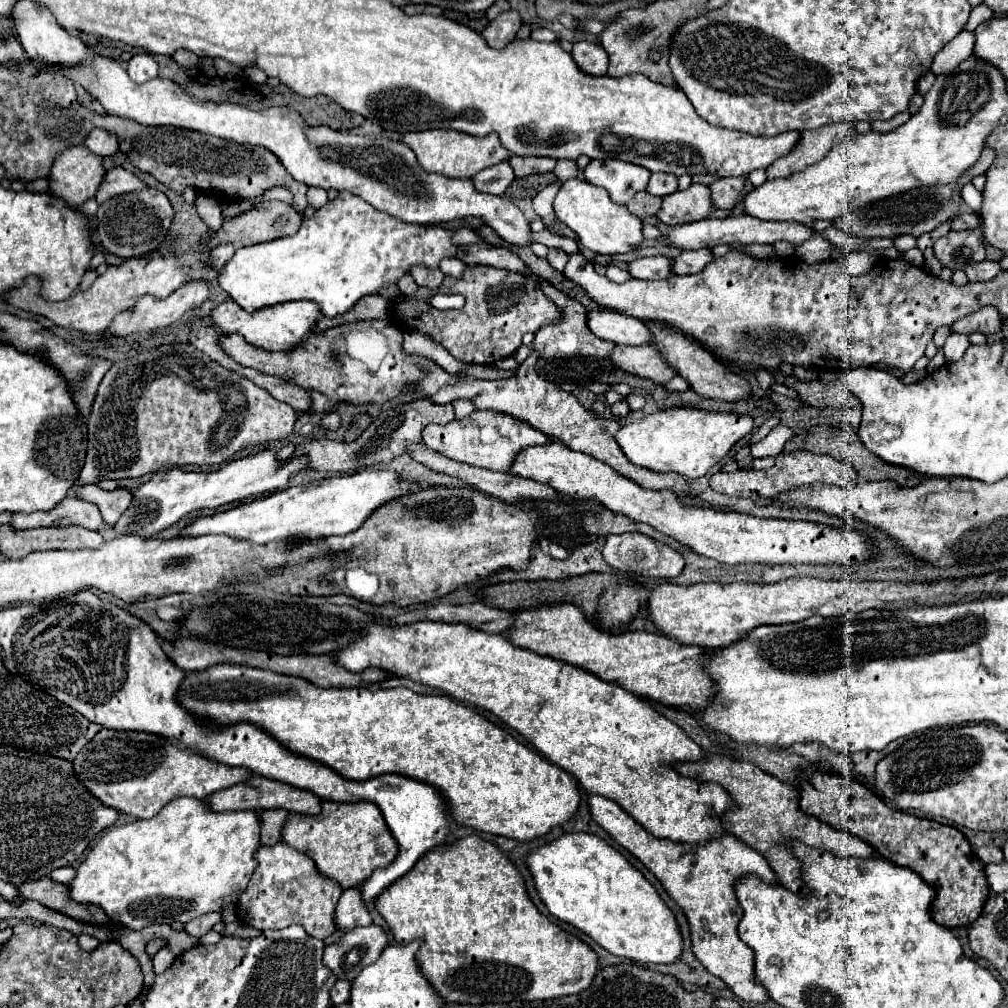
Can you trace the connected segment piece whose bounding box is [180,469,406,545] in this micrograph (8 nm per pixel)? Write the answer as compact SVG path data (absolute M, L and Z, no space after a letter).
M364 469L350 475L346 473L312 481L306 487L290 487L214 515L196 517L190 525L182 529L180 537L228 535L232 539L248 541L254 545L266 545L278 539L302 537L310 541L318 537L346 535L350 531L356 531L376 507L402 493L406 493L406 487L400 485L400 477L394 471Z

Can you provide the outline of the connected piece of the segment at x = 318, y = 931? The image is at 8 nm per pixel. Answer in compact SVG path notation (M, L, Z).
M280 841L272 847L260 847L256 859L258 867L236 905L236 909L240 909L240 923L260 931L284 929L298 923L316 939L326 939L338 931L338 925L334 923L334 907L342 895L342 887L338 887L330 877L324 877L310 857Z

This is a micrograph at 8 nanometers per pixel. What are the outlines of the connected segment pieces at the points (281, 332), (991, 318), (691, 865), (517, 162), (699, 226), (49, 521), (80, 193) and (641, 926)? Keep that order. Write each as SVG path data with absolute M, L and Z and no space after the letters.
M226 299L224 303L216 305L210 313L212 325L216 325L222 331L222 335L238 333L248 343L252 343L256 347L262 347L262 349L270 349L270 351L284 351L284 349L296 347L310 333L310 329L314 327L318 317L320 317L318 305L308 303L308 301L278 303L274 307L262 307L262 309L256 309L252 313L248 313L242 307L238 307L238 303L234 303L232 299Z
M982 307L962 319L958 319L954 325L952 325L952 331L956 333L998 333L1000 331L1000 325L1002 325L1002 317L1000 313L994 309L994 307Z
M590 795L590 813L602 829L606 829L614 841L638 857L648 871L656 875L666 893L682 907L692 931L692 951L700 963L716 977L720 977L734 993L748 1005L764 1005L770 1001L768 991L754 979L754 951L740 941L738 923L742 919L742 907L736 899L736 885L746 875L756 875L766 885L780 885L770 865L758 851L746 847L740 839L726 833L722 839L704 847L690 847L658 839L640 827L618 803L600 795Z
M510 157L510 165L514 167L516 177L532 175L532 173L548 173L554 169L556 159L546 157Z
M732 215L726 219L702 219L702 221L694 221L694 223L686 223L686 225L676 225L672 227L668 233L664 233L670 243L674 247L682 247L682 249L702 249L702 247L716 247L720 243L776 243L776 239L780 241L788 241L792 245L802 245L804 241L808 241L814 231L810 227L806 227L804 223L790 223L790 221L760 221L752 215Z
M66 497L54 511L34 511L34 513L16 513L10 521L14 529L32 529L32 527L52 527L52 525L80 525L86 529L100 529L102 515L98 505Z
M86 145L68 147L58 155L50 171L50 193L66 199L70 207L78 207L96 195L104 173L102 157L94 155Z
M568 833L528 855L540 899L560 921L570 923L616 957L646 965L670 965L682 955L674 913L646 877L622 853L590 833Z

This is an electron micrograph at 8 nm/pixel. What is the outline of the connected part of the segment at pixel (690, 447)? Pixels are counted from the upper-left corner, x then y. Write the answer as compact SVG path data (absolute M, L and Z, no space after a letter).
M674 407L646 415L640 421L626 423L622 431L618 431L616 439L632 463L658 473L674 471L686 479L696 479L706 475L710 467L716 465L732 449L732 445L752 429L754 419L750 415Z

